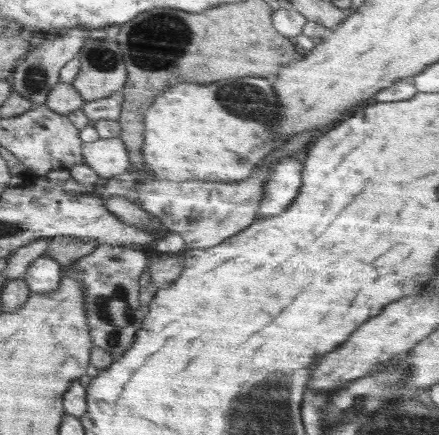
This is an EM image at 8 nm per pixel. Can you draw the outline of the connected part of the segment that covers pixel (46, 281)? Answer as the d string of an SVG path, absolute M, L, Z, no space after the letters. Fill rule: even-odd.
M44 254L34 260L23 280L31 294L50 294L60 288L63 280L62 268L51 257Z

